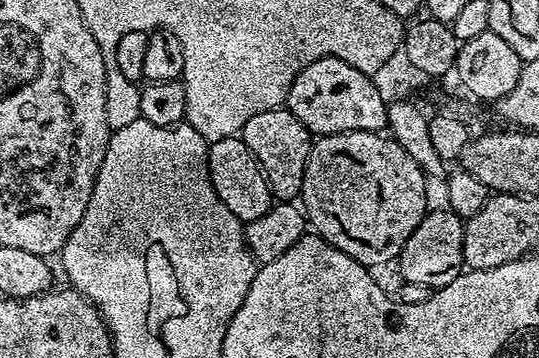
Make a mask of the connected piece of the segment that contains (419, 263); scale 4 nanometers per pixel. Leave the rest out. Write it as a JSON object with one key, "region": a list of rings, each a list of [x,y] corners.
{"region":[[[447,207],[441,209],[430,208],[425,218],[411,231],[411,239],[401,248],[399,266],[401,265],[401,278],[404,283],[423,283],[430,291],[443,288],[451,283],[463,272],[465,260],[463,259],[463,235],[465,234],[465,221],[455,215]]]}

